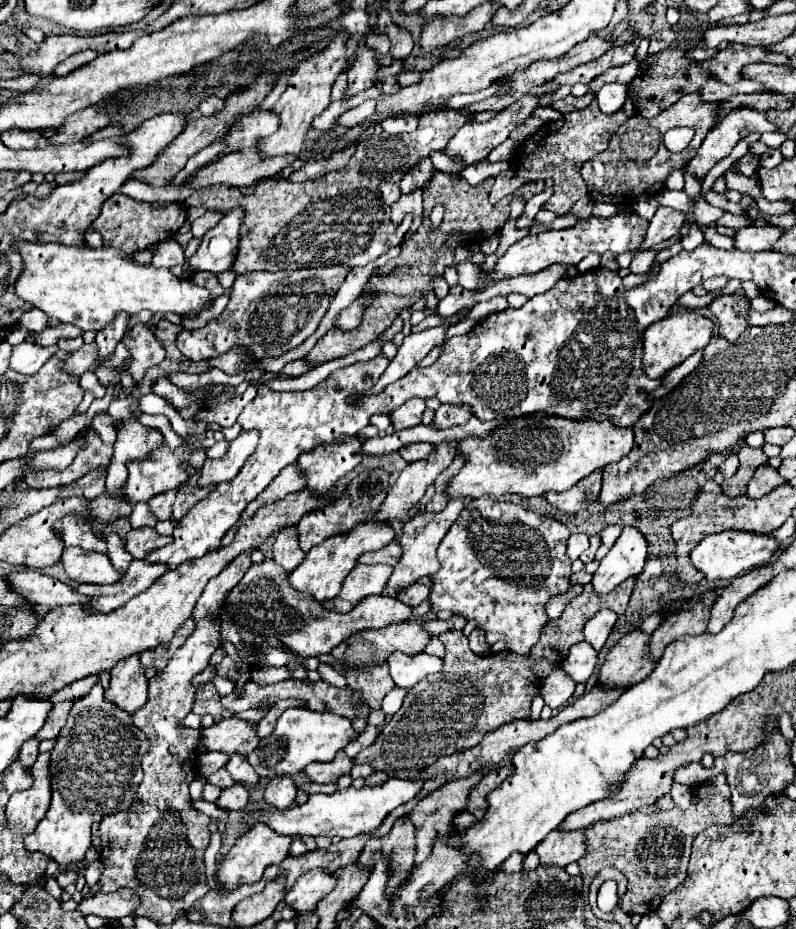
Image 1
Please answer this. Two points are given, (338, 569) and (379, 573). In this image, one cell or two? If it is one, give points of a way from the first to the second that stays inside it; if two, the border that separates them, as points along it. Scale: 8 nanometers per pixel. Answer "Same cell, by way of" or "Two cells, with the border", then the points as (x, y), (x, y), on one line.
Two cells, with the border (324, 605), (340, 593), (346, 576), (348, 576), (357, 563)

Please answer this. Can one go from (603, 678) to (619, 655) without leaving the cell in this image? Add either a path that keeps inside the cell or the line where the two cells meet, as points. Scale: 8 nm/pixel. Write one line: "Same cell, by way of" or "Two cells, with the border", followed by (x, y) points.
Same cell, by way of (614, 668)

